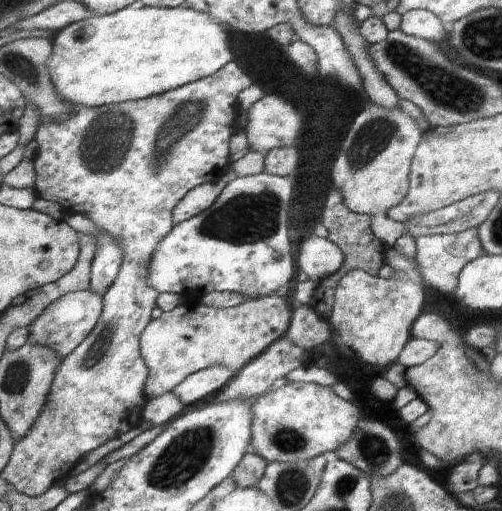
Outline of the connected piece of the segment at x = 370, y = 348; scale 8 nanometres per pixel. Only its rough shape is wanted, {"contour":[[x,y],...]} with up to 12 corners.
{"contour":[[392,246],[388,280],[360,268],[328,324],[364,363],[396,363],[425,299],[415,255]]}

